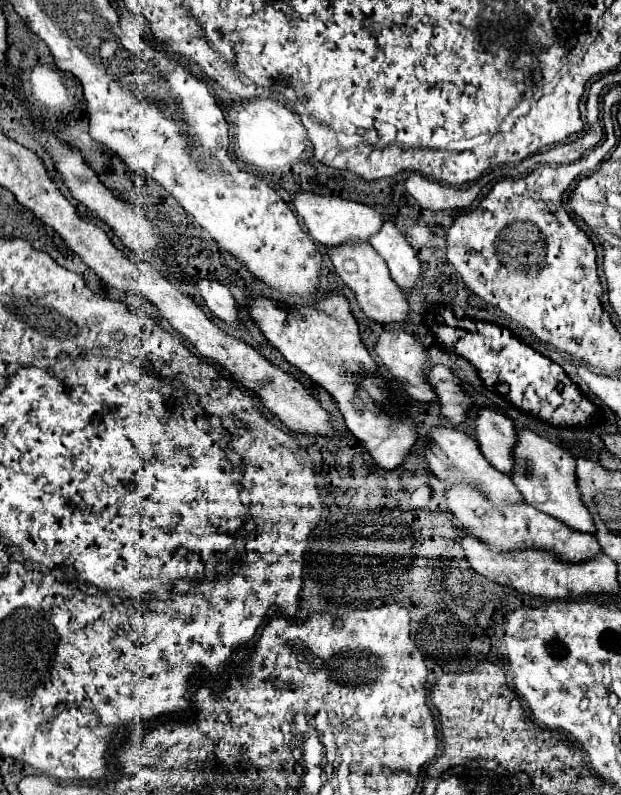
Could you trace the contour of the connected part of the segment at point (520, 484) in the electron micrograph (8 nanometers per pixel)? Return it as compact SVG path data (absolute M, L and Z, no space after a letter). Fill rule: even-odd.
M518 429L518 445L514 449L514 461L516 465L510 477L530 505L536 505L536 509L556 517L558 521L564 521L564 525L568 525L570 529L578 529L582 533L592 535L596 533L596 527L592 525L592 515L580 501L580 491L574 473L576 459L568 451L536 433Z

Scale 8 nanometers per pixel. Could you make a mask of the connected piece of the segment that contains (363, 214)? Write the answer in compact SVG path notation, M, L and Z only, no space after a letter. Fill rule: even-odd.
M296 193L292 205L304 219L304 225L308 227L312 239L328 249L332 249L334 245L340 247L354 239L368 241L372 233L378 233L380 225L384 223L384 217L376 209L350 201L350 199L340 199L340 197L326 197L326 195L316 195L316 193Z

